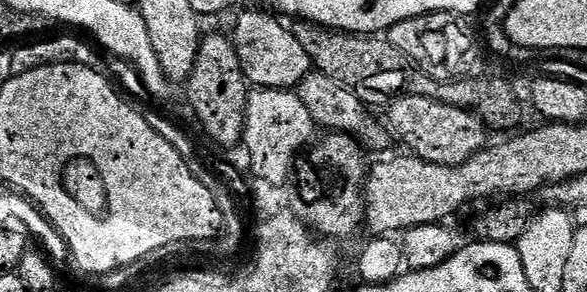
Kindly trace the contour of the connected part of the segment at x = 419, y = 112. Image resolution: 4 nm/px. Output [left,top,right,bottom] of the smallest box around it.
[386,94,489,167]

